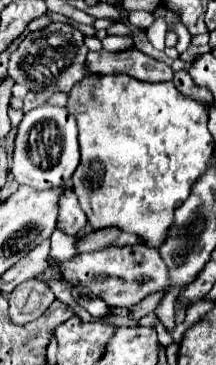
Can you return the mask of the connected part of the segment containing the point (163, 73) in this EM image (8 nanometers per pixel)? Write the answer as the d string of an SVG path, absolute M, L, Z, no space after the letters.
M128 48L122 52L90 52L86 56L88 72L96 74L128 74L144 82L166 82L172 80L172 68L152 56L140 52L138 48Z

